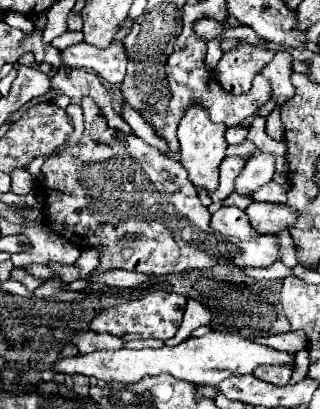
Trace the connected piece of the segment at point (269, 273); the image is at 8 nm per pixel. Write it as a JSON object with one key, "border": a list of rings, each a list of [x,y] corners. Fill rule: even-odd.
{"border":[[[280,260],[266,268],[245,268],[245,273],[258,281],[279,280],[289,275],[298,276],[297,269],[289,269]]]}

